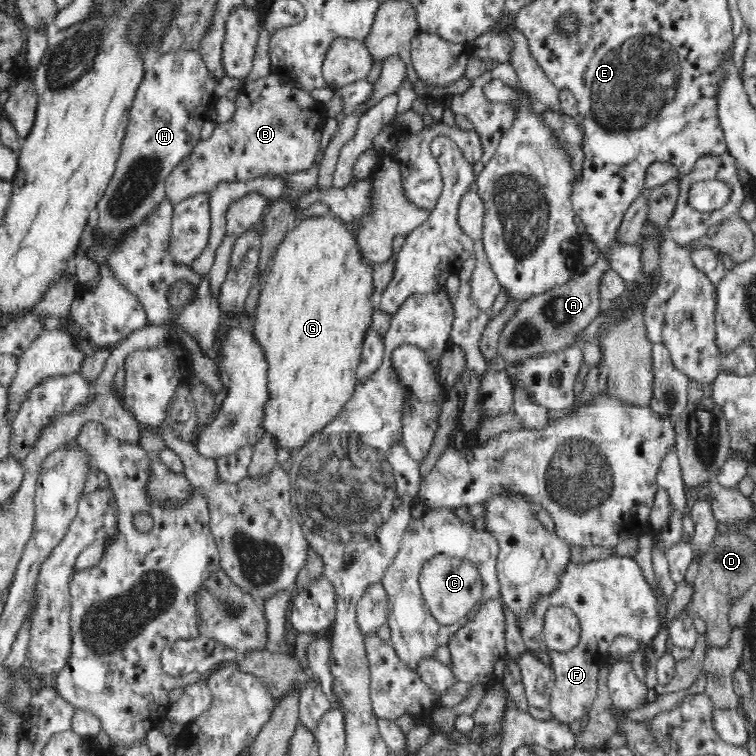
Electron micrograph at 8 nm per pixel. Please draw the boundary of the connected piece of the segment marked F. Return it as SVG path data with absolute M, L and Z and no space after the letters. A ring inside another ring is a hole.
M609 556L589 562L568 563L558 577L559 585L549 593L539 594L531 608L522 617L516 617L516 626L529 651L547 652L555 673L555 686L551 692L548 710L553 719L572 724L588 717L594 706L598 689L599 671L609 663L608 649L617 636L628 636L643 647L659 633L663 619L657 605L655 591L632 557ZM551 606L568 606L578 617L581 634L578 645L569 652L557 652L547 647L543 626Z

